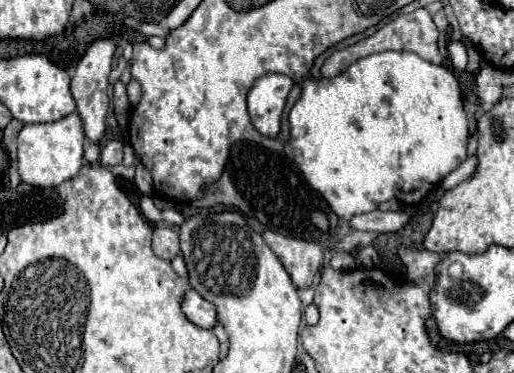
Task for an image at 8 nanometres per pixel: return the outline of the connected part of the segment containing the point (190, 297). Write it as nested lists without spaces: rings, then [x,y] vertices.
[[[189,289],[185,295],[183,295],[183,303],[181,303],[181,309],[185,313],[185,317],[203,327],[203,329],[211,329],[215,323],[217,323],[217,313],[215,313],[215,305],[205,301],[195,289]]]

